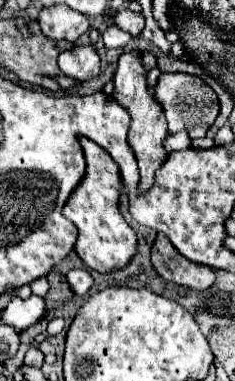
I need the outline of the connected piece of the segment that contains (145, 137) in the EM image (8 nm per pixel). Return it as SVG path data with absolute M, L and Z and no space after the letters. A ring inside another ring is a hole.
M126 51L120 55L118 59L118 67L114 73L114 93L112 97L128 109L130 113L130 131L128 131L128 143L136 153L136 161L140 167L140 191L148 191L154 183L154 173L156 169L166 161L168 153L162 145L164 137L168 135L168 125L166 125L166 117L162 111L162 105L154 99L154 95L148 91L148 83L146 83L146 75L148 71L142 65L142 55L140 51Z

